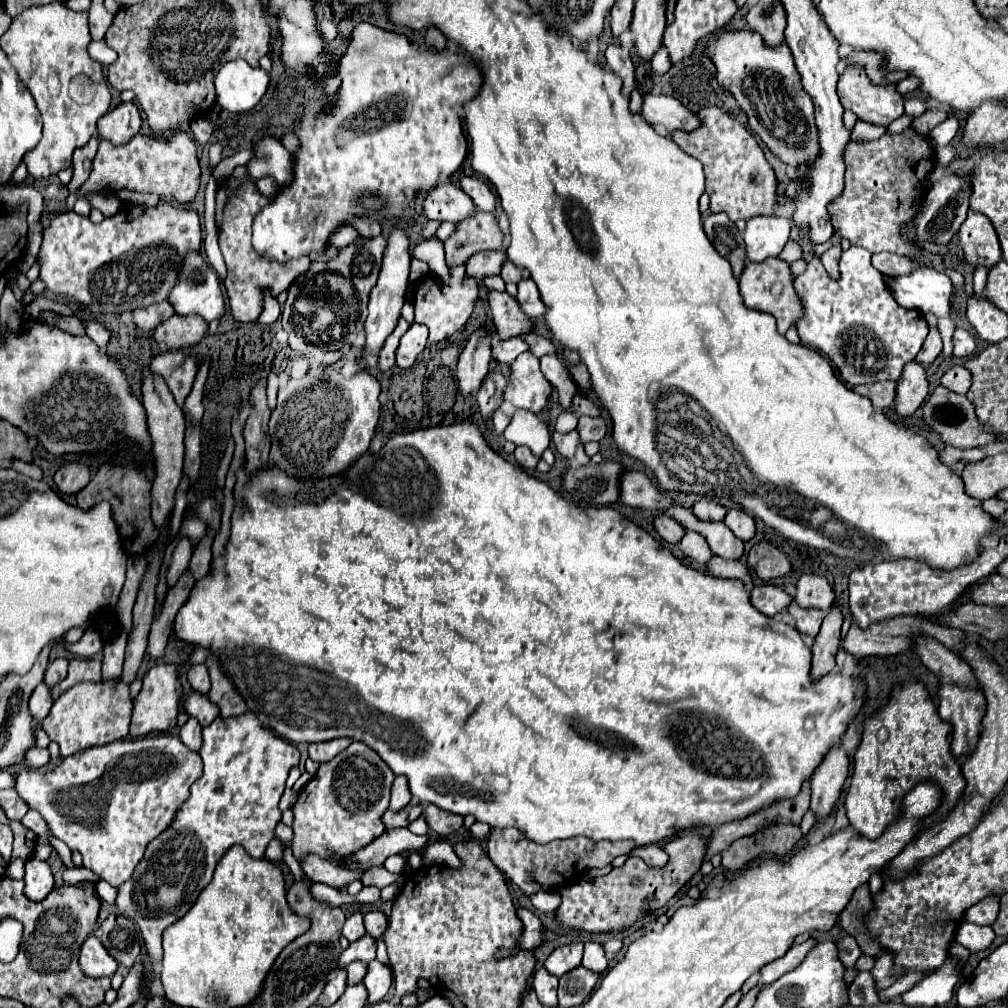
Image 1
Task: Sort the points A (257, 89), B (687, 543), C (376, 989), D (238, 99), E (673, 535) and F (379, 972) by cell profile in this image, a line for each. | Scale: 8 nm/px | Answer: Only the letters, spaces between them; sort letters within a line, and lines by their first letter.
A D
B
C F
E

